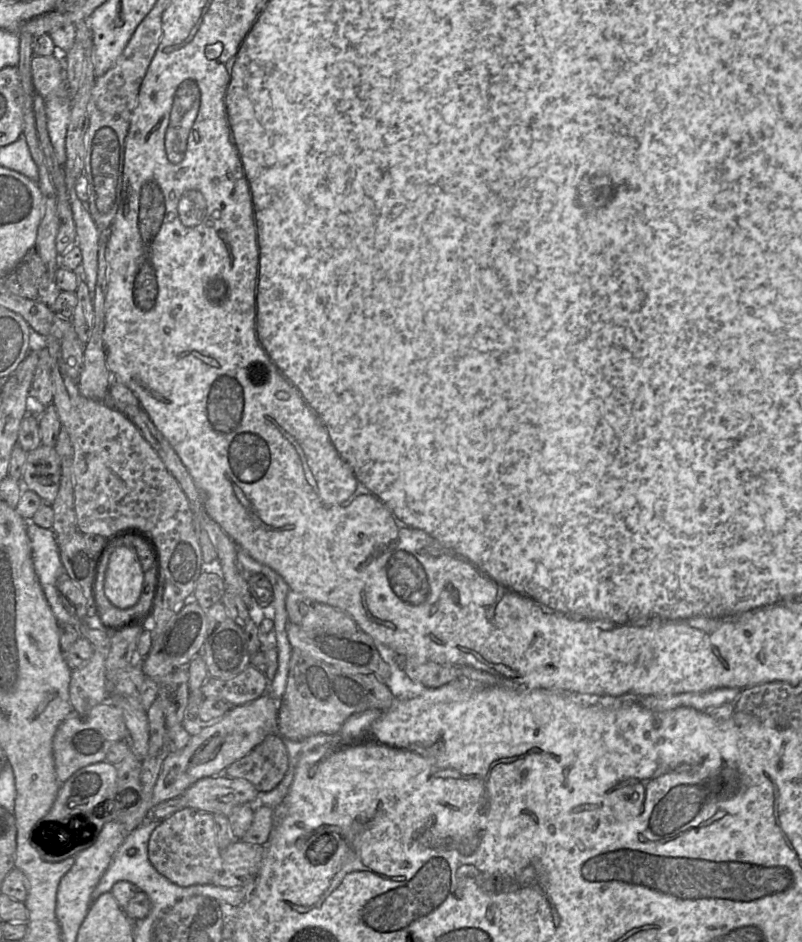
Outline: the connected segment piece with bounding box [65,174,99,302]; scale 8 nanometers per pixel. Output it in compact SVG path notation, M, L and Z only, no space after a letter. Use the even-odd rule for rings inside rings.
M65 174L69 203L76 227L76 245L82 252L82 264L79 272L94 302L98 272L99 230L87 211L86 204L81 202L76 195L74 188L76 179L77 177Z

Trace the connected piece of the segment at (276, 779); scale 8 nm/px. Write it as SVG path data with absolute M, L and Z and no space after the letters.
M278 733L267 735L248 754L234 761L222 774L232 778L242 778L252 783L258 791L270 791L283 779L288 768L288 754Z

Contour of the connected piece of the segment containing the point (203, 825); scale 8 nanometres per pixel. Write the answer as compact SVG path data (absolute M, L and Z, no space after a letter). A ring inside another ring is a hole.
M183 807L162 820L152 831L148 841L148 858L155 869L174 884L187 887L212 884L220 869L220 849L215 837L211 813Z

